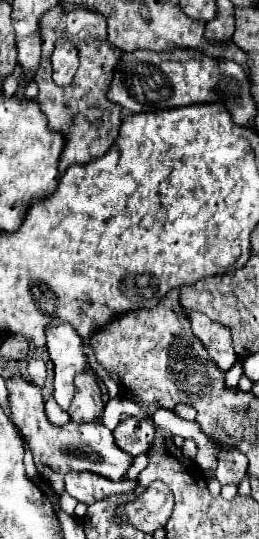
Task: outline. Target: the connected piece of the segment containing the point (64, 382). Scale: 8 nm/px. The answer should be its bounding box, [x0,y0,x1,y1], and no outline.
[48,323,92,411]

